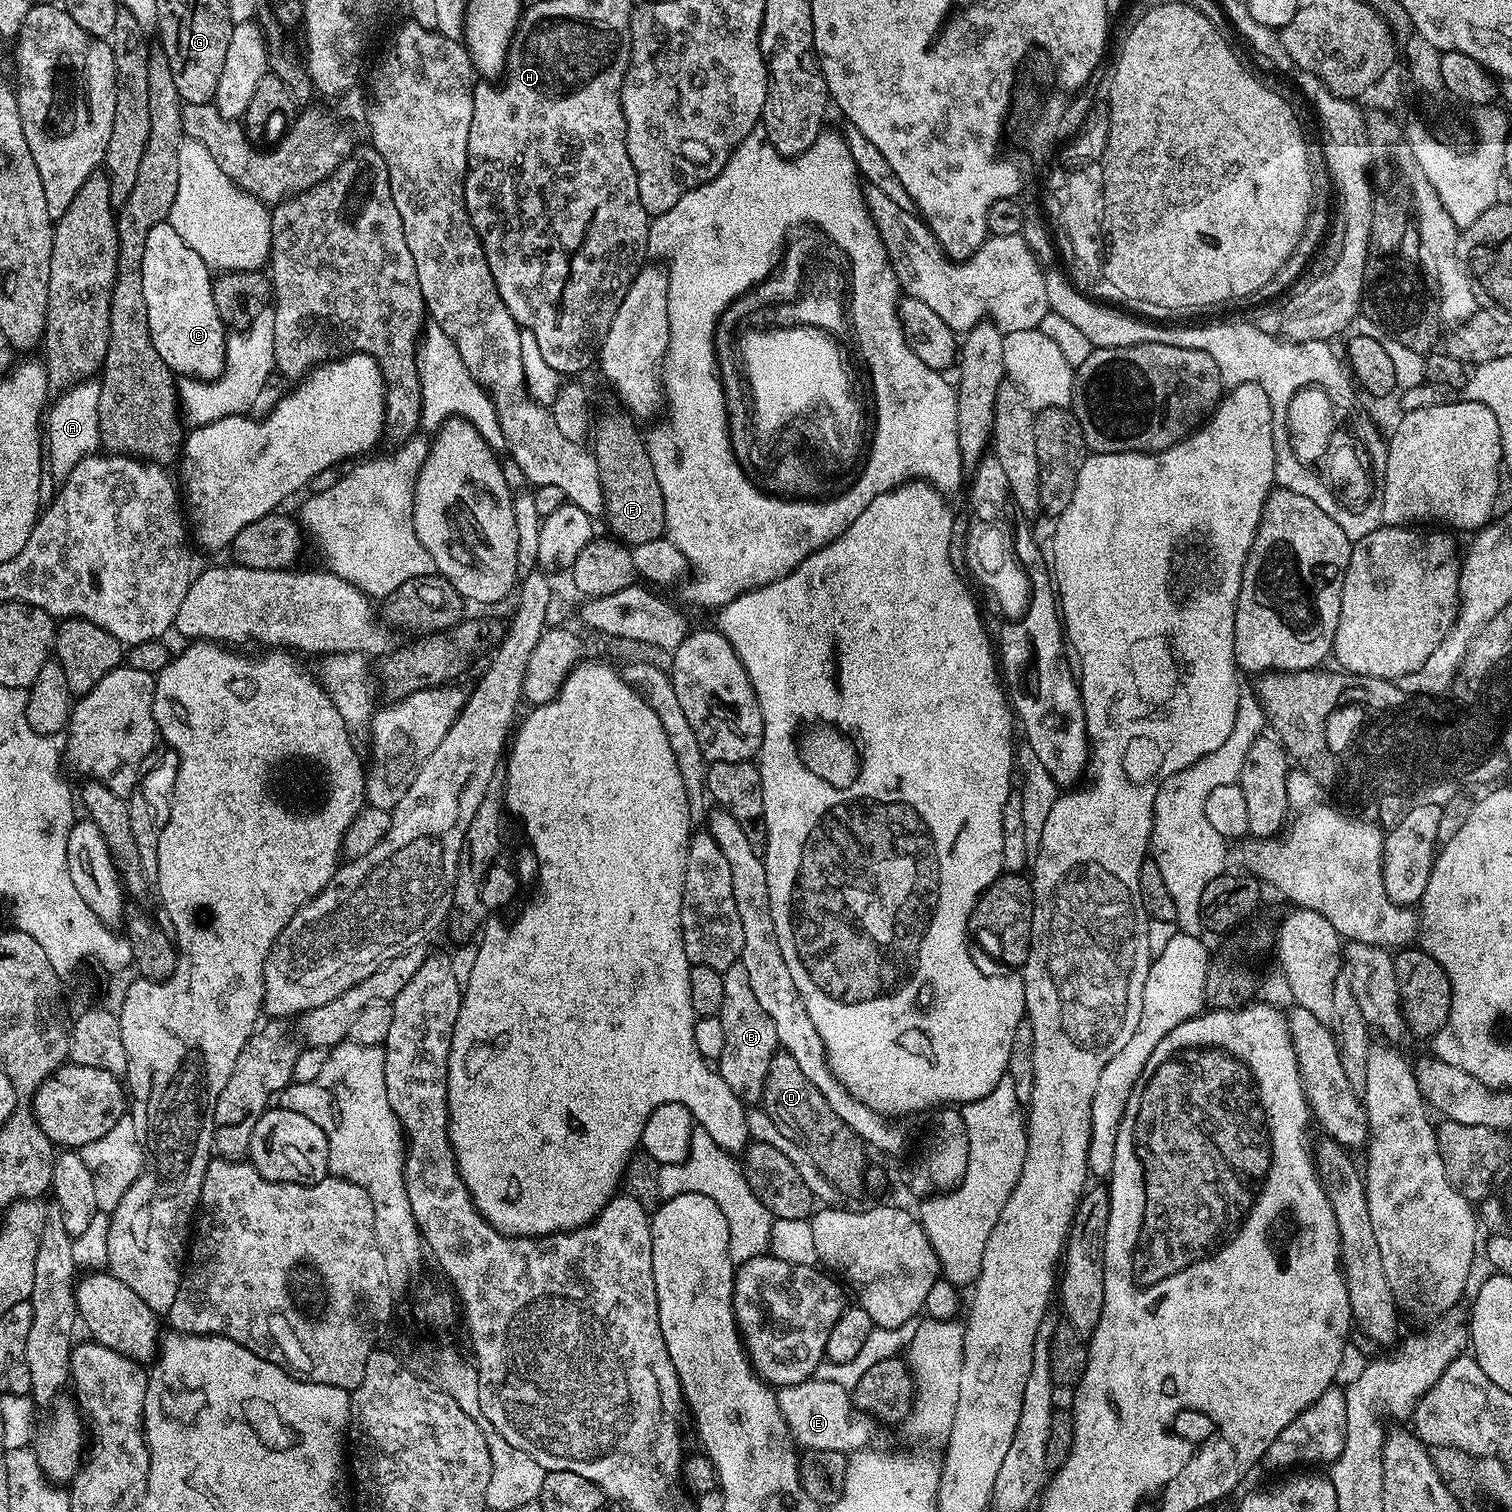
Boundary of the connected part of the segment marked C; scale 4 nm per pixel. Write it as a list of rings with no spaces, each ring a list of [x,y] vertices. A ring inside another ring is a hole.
[[[170,223],[159,224],[146,234],[146,254],[142,254],[142,298],[146,298],[146,318],[150,330],[150,342],[158,350],[158,358],[177,377],[194,380],[217,380],[226,362],[226,325],[214,306],[212,293],[213,273],[208,264],[182,242],[178,230]]]

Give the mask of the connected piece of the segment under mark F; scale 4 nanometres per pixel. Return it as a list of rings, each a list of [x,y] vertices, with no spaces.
[[[620,411],[610,412],[601,418],[592,434],[592,453],[598,466],[599,481],[602,482],[604,520],[608,522],[609,533],[632,547],[665,535],[665,499],[650,462],[647,443],[639,436],[633,417]]]

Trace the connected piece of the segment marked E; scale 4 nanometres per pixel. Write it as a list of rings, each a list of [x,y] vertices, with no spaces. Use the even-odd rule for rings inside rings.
[[[811,1379],[806,1382],[798,1382],[794,1386],[786,1386],[776,1392],[776,1401],[786,1418],[788,1428],[792,1431],[792,1438],[797,1445],[804,1450],[834,1450],[851,1454],[869,1447],[873,1442],[872,1435],[878,1429],[877,1421],[873,1420],[862,1410],[858,1410],[852,1402],[852,1393],[843,1388],[838,1382],[826,1382],[825,1380]]]

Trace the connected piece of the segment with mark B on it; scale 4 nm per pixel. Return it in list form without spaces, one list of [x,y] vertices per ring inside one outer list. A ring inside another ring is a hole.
[[[738,962],[722,975],[722,1010],[719,1018],[725,1035],[725,1049],[718,1059],[718,1071],[734,1095],[745,1102],[756,1102],[763,1097],[766,1070],[770,1070],[772,1055],[778,1051],[774,1022],[770,1022],[762,1006],[758,1006],[758,998],[754,998],[754,990],[750,986],[754,976],[748,971],[747,963]]]

